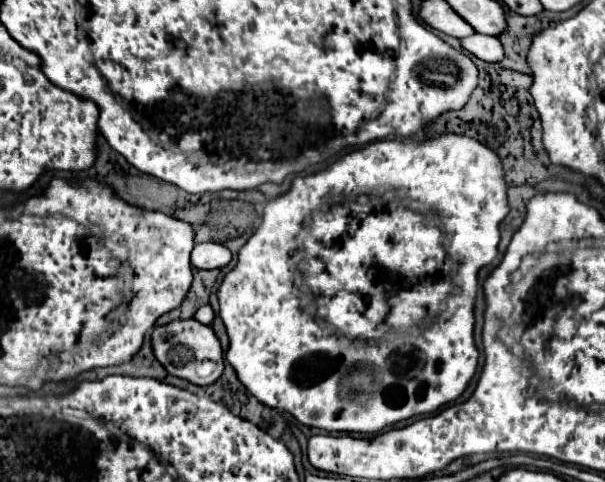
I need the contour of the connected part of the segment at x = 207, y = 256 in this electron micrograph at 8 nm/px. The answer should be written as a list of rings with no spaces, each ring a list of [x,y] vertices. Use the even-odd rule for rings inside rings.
[[[198,243],[190,255],[190,263],[196,269],[220,269],[228,265],[232,253],[220,243]]]

